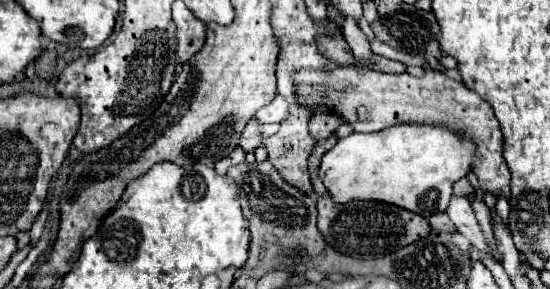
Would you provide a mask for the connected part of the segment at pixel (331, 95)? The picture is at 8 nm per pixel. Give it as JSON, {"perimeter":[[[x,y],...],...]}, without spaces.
{"perimeter":[[[337,67],[331,69],[299,69],[291,75],[295,83],[297,103],[303,107],[327,107],[327,111],[339,115],[343,123],[349,123],[353,131],[371,133],[399,123],[415,125],[439,125],[453,129],[461,137],[469,137],[475,143],[473,173],[477,175],[479,189],[491,191],[497,197],[509,197],[509,167],[503,159],[503,133],[493,107],[481,99],[475,91],[467,89],[461,81],[449,79],[437,71],[425,71],[423,77],[413,75],[387,75],[367,67]]]}

